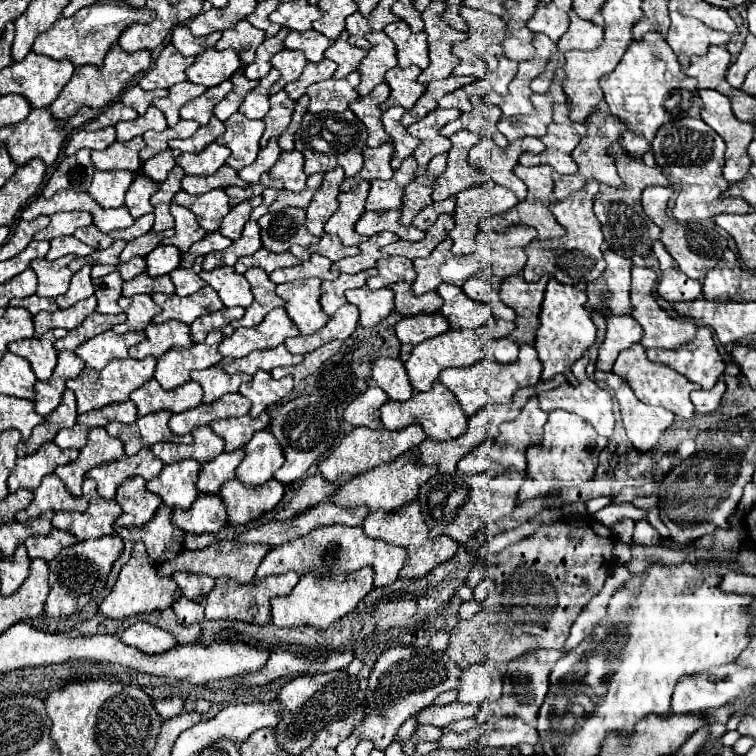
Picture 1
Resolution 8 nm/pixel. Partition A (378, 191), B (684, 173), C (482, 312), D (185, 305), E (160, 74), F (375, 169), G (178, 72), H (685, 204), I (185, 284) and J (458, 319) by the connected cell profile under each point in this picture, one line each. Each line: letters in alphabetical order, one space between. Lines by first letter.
A
B H
C J
D
E G
F
I

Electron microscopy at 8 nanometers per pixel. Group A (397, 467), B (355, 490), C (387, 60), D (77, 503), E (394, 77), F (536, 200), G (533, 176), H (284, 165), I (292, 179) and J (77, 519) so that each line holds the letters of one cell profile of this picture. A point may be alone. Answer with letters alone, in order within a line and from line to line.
A B
C
D
E
F G
H I
J

